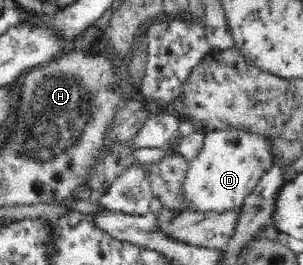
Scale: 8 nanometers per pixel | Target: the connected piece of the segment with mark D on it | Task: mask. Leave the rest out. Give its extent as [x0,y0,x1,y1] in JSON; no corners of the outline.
[184,126,278,212]

